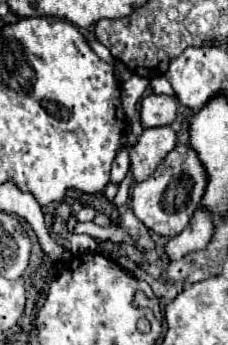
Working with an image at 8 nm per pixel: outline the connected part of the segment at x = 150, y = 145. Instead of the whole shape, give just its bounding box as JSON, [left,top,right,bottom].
[128,126,176,182]

